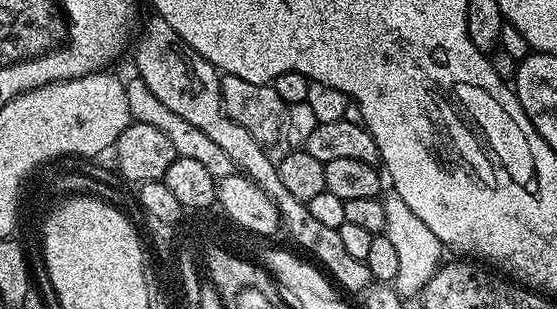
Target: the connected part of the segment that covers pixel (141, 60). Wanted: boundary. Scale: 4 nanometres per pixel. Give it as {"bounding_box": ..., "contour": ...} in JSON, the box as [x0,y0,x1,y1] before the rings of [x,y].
{"bounding_box":[134,17,371,293],"contour":[[[150,17],[138,39],[138,48],[134,51],[134,67],[136,75],[143,79],[148,89],[165,107],[198,127],[204,135],[220,145],[222,151],[232,159],[235,168],[271,198],[278,207],[284,231],[304,250],[315,255],[310,254],[343,292],[362,293],[371,286],[370,270],[365,259],[352,257],[340,242],[340,233],[336,229],[328,229],[328,225],[323,225],[320,221],[315,221],[312,213],[308,213],[306,205],[292,197],[288,189],[284,189],[275,160],[266,156],[267,148],[224,112],[219,72],[207,59],[200,57],[200,53],[190,48],[176,33],[176,29],[172,29],[172,25],[168,25],[163,19]]]}

